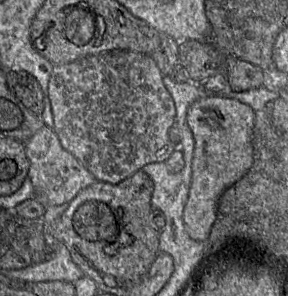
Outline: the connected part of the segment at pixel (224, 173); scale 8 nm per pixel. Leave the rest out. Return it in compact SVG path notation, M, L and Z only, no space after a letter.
M207 95L188 109L187 124L194 138L192 179L183 223L194 240L206 242L216 220L222 193L237 183L253 164L253 130L255 111L235 99Z

